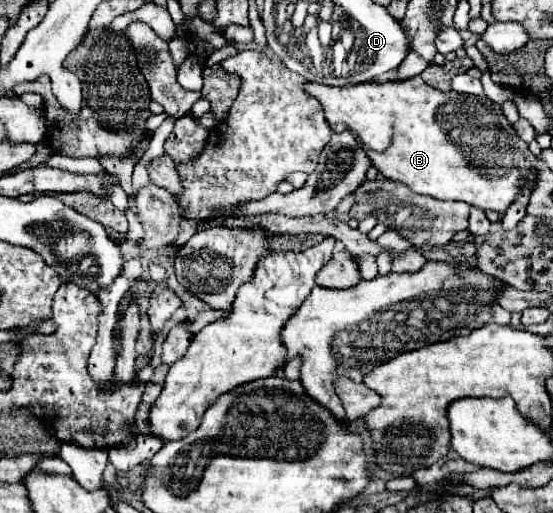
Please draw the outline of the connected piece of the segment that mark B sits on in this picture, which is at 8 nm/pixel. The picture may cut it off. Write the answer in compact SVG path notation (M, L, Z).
M413 77L413 79L405 79L405 81L385 81L385 83L371 81L371 83L361 83L361 85L357 83L357 85L345 85L345 87L329 87L329 85L319 85L319 83L309 83L309 85L305 85L305 91L309 91L309 95L319 99L319 103L323 105L325 117L335 127L335 131L349 129L357 137L359 145L369 155L369 159L379 169L379 173L383 173L391 181L399 181L399 183L407 185L411 191L415 191L419 195L427 195L427 197L441 199L441 201L465 201L465 203L469 203L473 207L479 207L479 209L485 209L485 211L491 209L491 211L495 211L499 215L505 215L505 211L517 199L519 189L527 181L535 181L537 179L537 169L535 169L537 157L529 151L527 143L517 137L517 131L513 129L513 125L509 121L505 121L505 115L503 115L501 107L497 103L493 103L491 99L487 99L487 97L471 97L471 95L461 95L461 93L455 93L455 91L447 91L445 93L445 91L435 89L435 87L429 87L421 77Z

